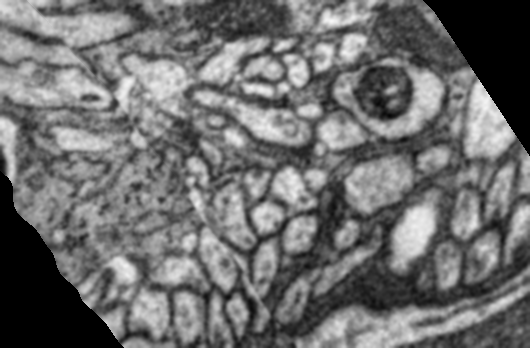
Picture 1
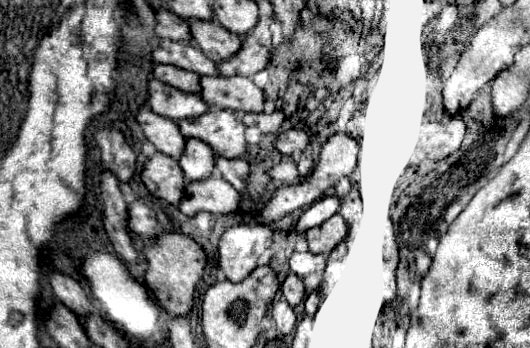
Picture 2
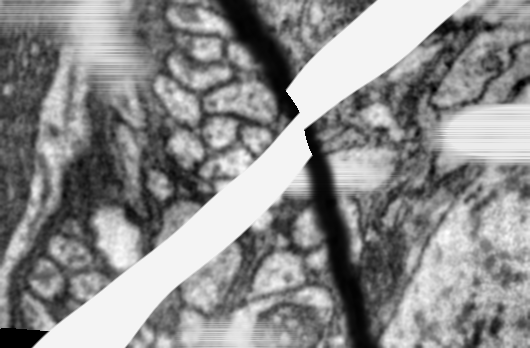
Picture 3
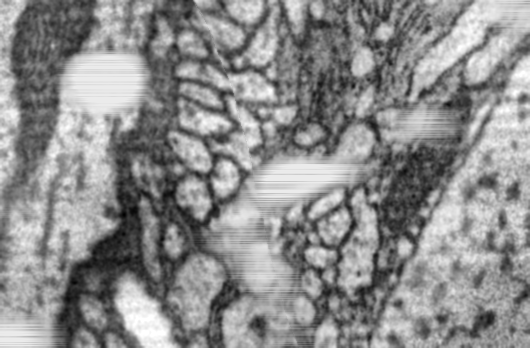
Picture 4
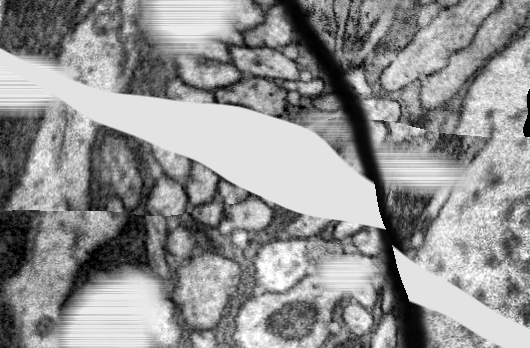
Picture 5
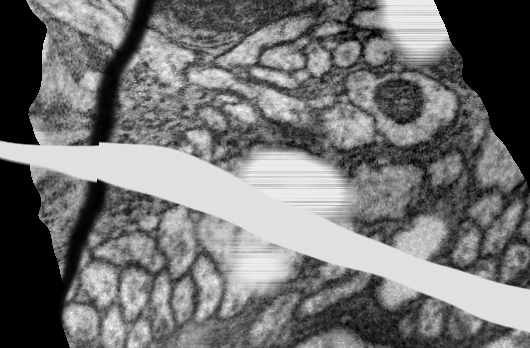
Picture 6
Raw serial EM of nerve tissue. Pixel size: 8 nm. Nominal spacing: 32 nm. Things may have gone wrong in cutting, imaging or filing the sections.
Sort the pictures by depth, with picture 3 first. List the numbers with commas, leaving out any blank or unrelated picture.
3, 1, 6, 5, 2, 4

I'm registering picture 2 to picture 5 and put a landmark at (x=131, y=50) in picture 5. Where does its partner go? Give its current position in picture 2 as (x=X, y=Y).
(x=103, y=68)

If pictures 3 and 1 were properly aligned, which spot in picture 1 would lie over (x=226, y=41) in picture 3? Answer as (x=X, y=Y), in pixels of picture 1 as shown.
(x=225, y=301)

